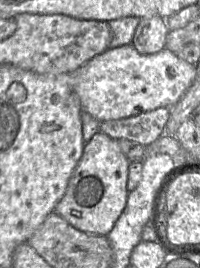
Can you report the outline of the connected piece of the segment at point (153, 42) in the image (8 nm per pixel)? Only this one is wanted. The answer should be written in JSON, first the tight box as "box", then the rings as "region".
{"box":[131,16,168,54],"region":[[[161,16],[141,18],[131,44],[141,54],[155,54],[165,48],[168,32],[166,18]]]}

